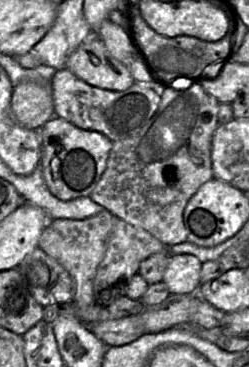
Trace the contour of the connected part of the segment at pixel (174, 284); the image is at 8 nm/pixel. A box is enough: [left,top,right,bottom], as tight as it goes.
[163,254,202,294]

